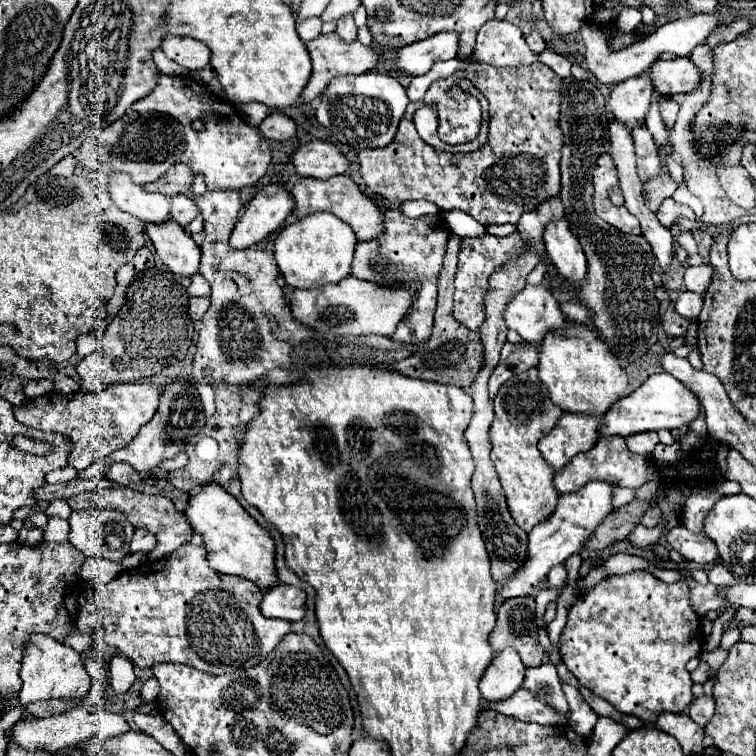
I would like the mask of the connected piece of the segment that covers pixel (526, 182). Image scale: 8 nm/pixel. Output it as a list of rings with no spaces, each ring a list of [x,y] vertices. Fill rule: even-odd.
[[[478,62],[470,66],[464,72],[458,72],[464,78],[470,78],[472,84],[486,96],[490,102],[490,134],[488,142],[482,144],[476,152],[470,154],[448,154],[438,152],[432,146],[428,146],[416,132],[412,116],[420,104],[412,102],[400,122],[398,134],[394,142],[386,148],[376,150],[362,150],[358,154],[360,174],[364,180],[364,186],[380,194],[392,202],[404,202],[404,200],[428,200],[436,204],[442,212],[450,210],[462,210],[470,214],[474,220],[478,220],[484,226],[490,224],[518,224],[520,216],[536,210],[542,202],[558,196],[560,192],[560,156],[562,156],[562,128],[558,126],[558,114],[562,104],[562,78],[554,74],[554,70],[542,62],[526,64],[526,66],[490,66],[484,62]]]

